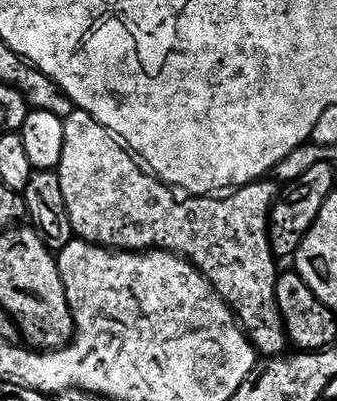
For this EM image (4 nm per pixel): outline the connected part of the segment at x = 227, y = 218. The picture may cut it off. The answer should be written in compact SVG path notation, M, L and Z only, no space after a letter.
M75 110L64 117L64 122L63 158L55 171L63 186L63 199L67 202L67 214L71 218L74 237L86 240L88 244L116 248L123 252L160 250L185 257L229 303L245 329L250 344L258 353L265 358L282 355L287 348L287 337L285 323L281 320L281 311L277 305L279 260L273 255L273 247L269 241L269 215L273 213L273 203L279 195L278 185L266 178L257 180L246 188L230 191L229 200L213 196L189 196L181 198L185 200L177 200L178 193L142 167L138 157L112 132L99 126L99 122L91 118L91 114Z

